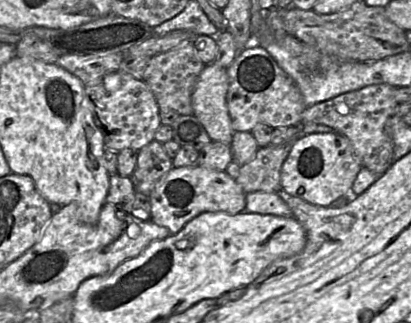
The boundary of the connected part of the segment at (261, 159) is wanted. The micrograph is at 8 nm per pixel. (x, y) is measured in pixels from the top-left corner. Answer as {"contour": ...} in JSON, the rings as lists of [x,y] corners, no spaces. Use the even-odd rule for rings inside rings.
{"contour":[[[295,136],[282,144],[260,148],[251,161],[241,166],[236,182],[246,194],[256,191],[280,192],[281,169],[298,138]]]}

